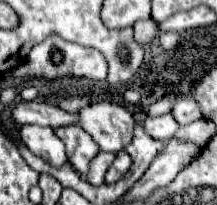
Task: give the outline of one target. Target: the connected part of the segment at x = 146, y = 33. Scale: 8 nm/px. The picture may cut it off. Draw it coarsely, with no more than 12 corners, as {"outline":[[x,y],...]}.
{"outline":[[154,20],[134,22],[138,44],[150,44],[158,30]]}

